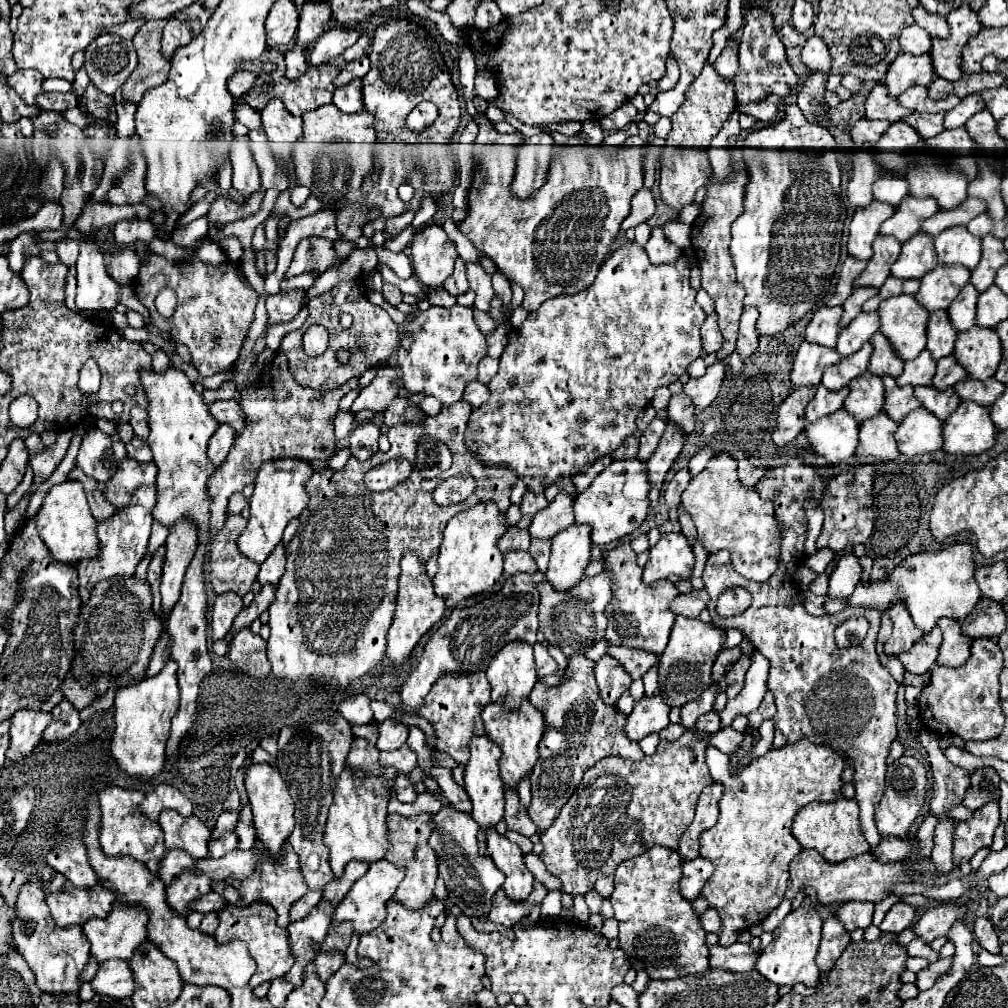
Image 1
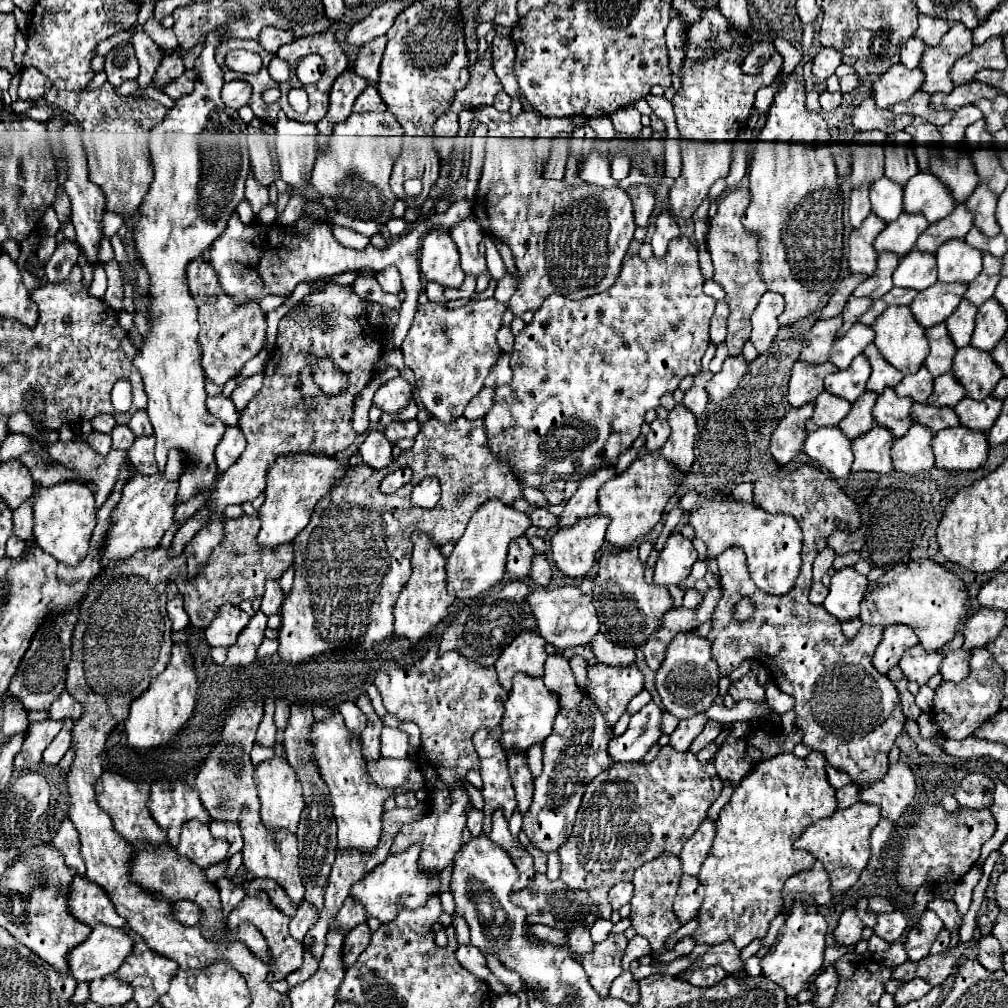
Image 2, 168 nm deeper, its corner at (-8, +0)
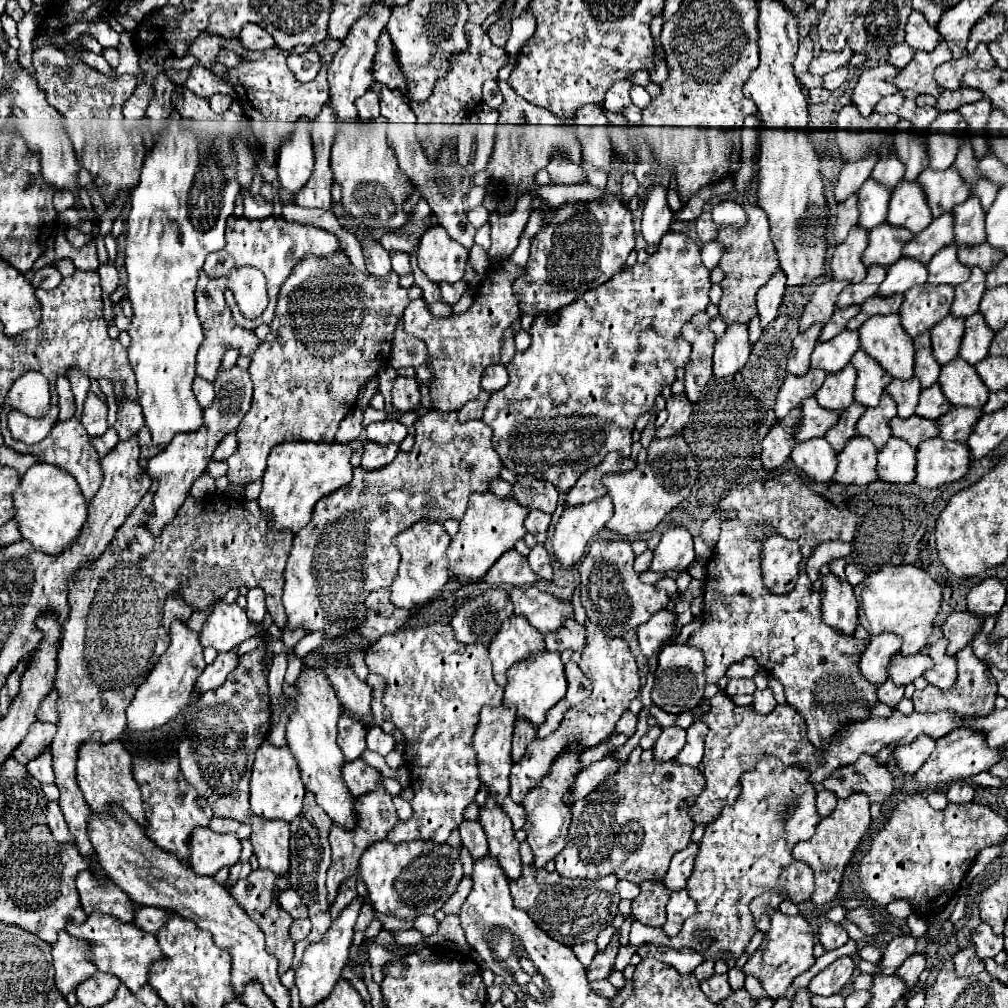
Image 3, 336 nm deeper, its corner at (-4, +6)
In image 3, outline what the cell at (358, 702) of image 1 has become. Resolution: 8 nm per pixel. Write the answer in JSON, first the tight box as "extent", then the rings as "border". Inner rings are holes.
{"extent":[338,716,366,762],"border":[[[340,716],[338,722],[338,746],[344,752],[346,762],[356,760],[366,750],[366,728],[362,722],[356,722],[352,716]]]}

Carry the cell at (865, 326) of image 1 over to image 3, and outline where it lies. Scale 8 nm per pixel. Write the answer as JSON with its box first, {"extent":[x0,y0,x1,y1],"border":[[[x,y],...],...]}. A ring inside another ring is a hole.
{"extent":[812,330,860,374],"border":[[[842,330],[828,342],[818,342],[812,352],[812,368],[822,368],[828,374],[842,370],[852,354],[860,348],[858,330]]]}

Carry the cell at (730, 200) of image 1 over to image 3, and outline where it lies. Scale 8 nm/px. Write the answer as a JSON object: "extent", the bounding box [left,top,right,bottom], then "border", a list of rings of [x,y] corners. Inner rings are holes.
{"extent":[716,202,778,326],"border":[[[742,202],[740,204],[746,212],[746,226],[718,226],[716,242],[724,246],[724,254],[720,258],[718,268],[726,274],[722,280],[722,302],[720,302],[720,316],[726,326],[732,324],[748,324],[756,316],[756,292],[764,286],[778,270],[778,256],[774,244],[768,236],[768,218],[766,212],[758,208],[758,204]]]}

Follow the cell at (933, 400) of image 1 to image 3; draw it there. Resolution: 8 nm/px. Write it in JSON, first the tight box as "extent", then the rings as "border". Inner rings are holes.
{"extent":[892,416,940,446],"border":[[[910,416],[910,418],[892,418],[892,436],[900,436],[908,440],[910,444],[918,446],[922,440],[938,436],[940,434],[940,424],[938,420],[928,420],[922,416]]]}

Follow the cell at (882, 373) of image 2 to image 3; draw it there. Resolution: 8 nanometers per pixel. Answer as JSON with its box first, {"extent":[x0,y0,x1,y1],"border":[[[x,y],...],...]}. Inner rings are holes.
{"extent":[852,348,892,406],"border":[[[862,348],[852,356],[852,364],[858,370],[854,400],[864,406],[876,406],[880,402],[884,388],[892,380],[892,376]]]}

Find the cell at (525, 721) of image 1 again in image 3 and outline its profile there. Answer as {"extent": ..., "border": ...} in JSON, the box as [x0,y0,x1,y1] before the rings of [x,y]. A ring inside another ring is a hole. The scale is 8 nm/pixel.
{"extent":[504,652,566,726],"border":[[[542,652],[536,658],[524,660],[520,664],[514,664],[508,670],[508,684],[504,688],[504,706],[514,706],[516,716],[532,722],[532,726],[540,726],[546,720],[546,712],[558,704],[566,694],[566,676],[564,676],[564,664],[560,660],[560,654],[556,652]]]}

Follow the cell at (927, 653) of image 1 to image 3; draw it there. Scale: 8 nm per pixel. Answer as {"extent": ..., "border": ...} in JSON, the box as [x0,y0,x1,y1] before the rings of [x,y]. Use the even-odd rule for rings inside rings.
{"extent":[888,652,932,686],"border":[[[896,652],[888,664],[888,676],[894,680],[894,684],[906,686],[930,668],[932,668],[932,658],[924,652],[918,652],[912,656],[904,656],[904,654]]]}

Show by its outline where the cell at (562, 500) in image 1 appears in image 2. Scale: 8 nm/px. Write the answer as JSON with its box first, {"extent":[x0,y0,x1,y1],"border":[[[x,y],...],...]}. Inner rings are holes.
{"extent":[560,468,616,526],"border":[[[600,468],[594,474],[590,474],[588,478],[582,478],[576,494],[568,500],[568,504],[566,504],[564,512],[562,512],[560,526],[572,526],[580,518],[584,518],[584,516],[598,514],[598,504],[596,504],[598,488],[606,480],[610,480],[614,476],[616,476],[616,470],[614,468]]]}

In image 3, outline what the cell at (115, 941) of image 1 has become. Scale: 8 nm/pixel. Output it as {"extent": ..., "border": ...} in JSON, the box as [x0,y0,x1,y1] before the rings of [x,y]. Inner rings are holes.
{"extent":[52,930,98,996],"border":[[[66,930],[58,934],[56,946],[52,946],[52,958],[56,968],[56,986],[64,996],[98,972],[90,956],[92,944],[88,944],[88,940],[74,938]]]}

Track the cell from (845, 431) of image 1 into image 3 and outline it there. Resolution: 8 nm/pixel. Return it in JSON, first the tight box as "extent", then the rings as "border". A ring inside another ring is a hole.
{"extent":[790,438,838,482],"border":[[[812,438],[806,442],[796,442],[790,458],[800,470],[808,474],[810,480],[816,480],[816,482],[832,480],[838,466],[836,452],[826,438]]]}

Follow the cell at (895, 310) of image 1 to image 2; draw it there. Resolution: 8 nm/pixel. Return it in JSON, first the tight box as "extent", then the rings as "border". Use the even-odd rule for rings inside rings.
{"extent":[872,306,928,374],"border":[[[888,306],[888,310],[884,310],[884,314],[876,318],[872,330],[876,334],[874,336],[876,348],[884,358],[888,358],[888,362],[896,370],[900,370],[902,374],[916,374],[916,370],[920,370],[924,358],[928,356],[928,340],[924,328],[918,322],[914,322],[908,306]]]}

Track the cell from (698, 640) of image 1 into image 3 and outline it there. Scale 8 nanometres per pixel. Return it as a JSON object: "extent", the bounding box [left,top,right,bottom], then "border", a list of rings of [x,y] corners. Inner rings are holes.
{"extent":[652,642,706,714],"border":[[[672,642],[660,650],[658,668],[654,672],[654,686],[652,686],[652,702],[658,708],[672,714],[682,714],[686,710],[692,710],[704,698],[704,686],[706,686],[704,654],[700,652],[700,648],[694,648],[688,642],[684,644]]]}

